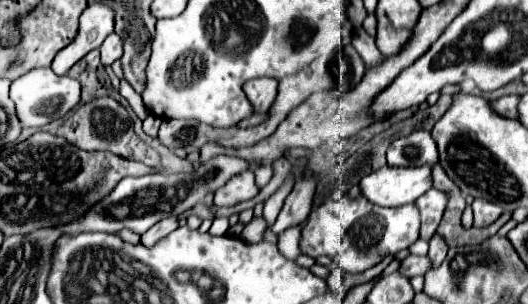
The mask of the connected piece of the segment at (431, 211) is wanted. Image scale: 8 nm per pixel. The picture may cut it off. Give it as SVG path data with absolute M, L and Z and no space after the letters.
M432 186L426 194L422 194L414 202L418 212L420 212L420 218L422 218L422 226L420 226L420 238L422 240L430 242L432 236L436 234L436 228L442 222L444 210L448 206L448 200L450 200L450 192L438 190Z

